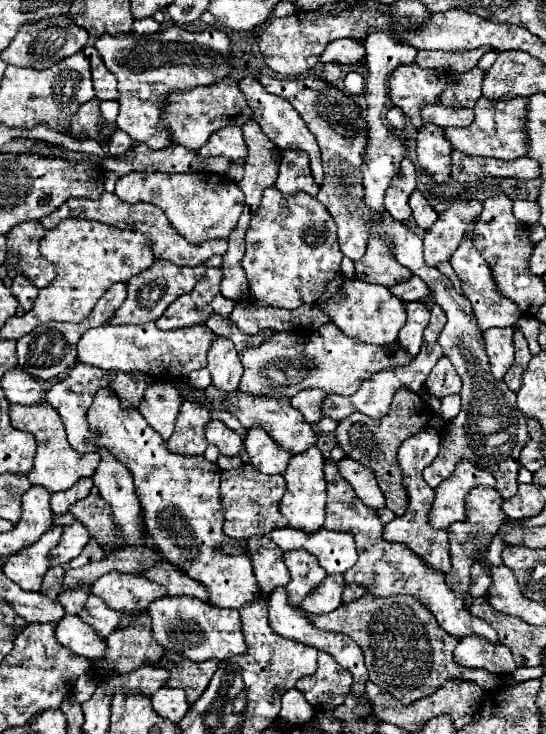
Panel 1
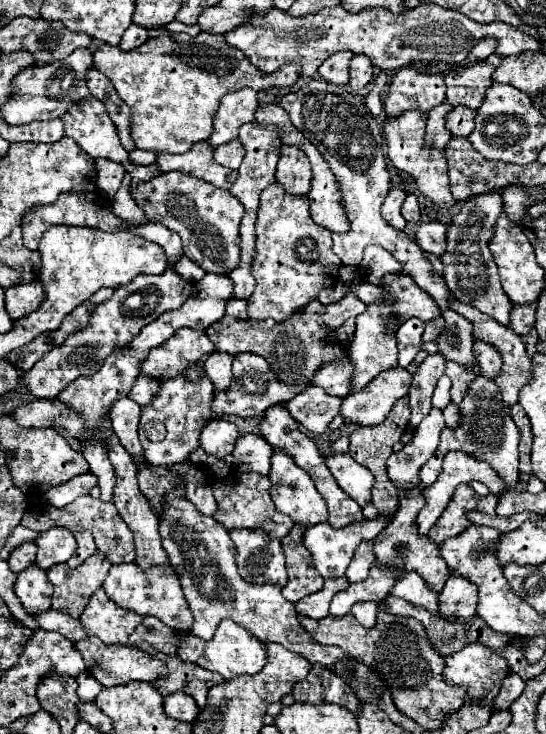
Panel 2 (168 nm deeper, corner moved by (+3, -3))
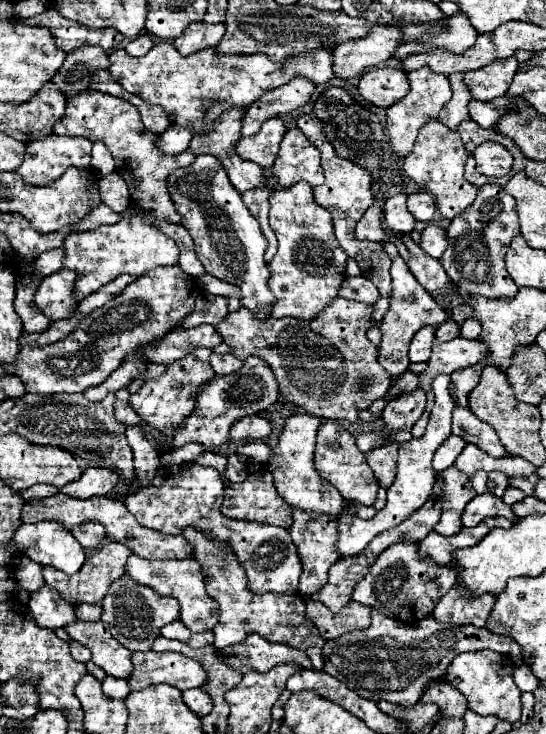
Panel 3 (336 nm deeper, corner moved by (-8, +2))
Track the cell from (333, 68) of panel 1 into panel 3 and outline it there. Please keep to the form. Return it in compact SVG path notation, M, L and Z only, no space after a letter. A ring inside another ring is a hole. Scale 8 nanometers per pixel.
M375 25L372 31L362 37L362 39L356 39L356 41L346 41L344 45L338 45L334 49L334 69L336 69L336 75L340 79L352 79L356 75L362 73L362 69L366 67L376 67L380 63L384 63L386 59L390 59L394 55L394 51L398 49L402 41L402 31L391 25Z

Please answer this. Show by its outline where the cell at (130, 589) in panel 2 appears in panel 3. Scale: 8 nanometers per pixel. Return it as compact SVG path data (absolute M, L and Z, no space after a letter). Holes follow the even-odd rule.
M132 555L126 563L126 575L142 585L152 587L160 595L172 595L180 601L180 621L192 629L192 633L202 633L210 631L218 623L218 605L216 601L208 595L206 591L206 573L200 567L198 561L194 559L168 559L168 561L152 561L152 559L142 559L138 555Z

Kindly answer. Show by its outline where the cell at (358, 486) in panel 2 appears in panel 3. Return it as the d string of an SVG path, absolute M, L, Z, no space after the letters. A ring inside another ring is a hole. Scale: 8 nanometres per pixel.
M332 419L324 421L318 429L314 463L316 463L316 471L320 473L320 477L330 481L346 501L354 505L372 505L376 501L378 481L366 463L366 455L356 447L356 437Z

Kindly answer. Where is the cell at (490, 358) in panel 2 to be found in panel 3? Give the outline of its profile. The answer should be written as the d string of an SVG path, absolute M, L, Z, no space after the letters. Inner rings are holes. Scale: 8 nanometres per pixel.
M464 337L452 339L448 343L434 343L432 347L432 357L428 361L428 367L420 373L420 389L424 389L426 393L432 389L432 382L436 375L440 373L454 373L458 367L456 365L474 365L480 359L486 357L486 345L480 343L478 339L468 341Z

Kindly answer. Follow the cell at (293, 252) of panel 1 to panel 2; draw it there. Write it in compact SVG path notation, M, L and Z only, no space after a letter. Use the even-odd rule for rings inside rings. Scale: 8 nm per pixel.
M271 184L265 192L261 192L255 230L257 230L257 256L253 258L251 270L253 270L253 278L257 280L257 286L251 298L247 300L249 318L253 320L271 318L275 322L283 322L293 314L293 310L307 306L311 300L317 300L323 288L329 288L339 282L337 272L341 268L341 260L331 250L333 246L331 232L313 222L305 196L291 196L283 190L281 184Z

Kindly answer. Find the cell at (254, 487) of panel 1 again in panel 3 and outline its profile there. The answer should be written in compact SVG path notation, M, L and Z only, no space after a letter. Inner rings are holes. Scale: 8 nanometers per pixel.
M262 469L258 473L250 473L242 483L232 483L230 487L226 487L224 503L222 503L220 511L228 519L256 521L256 523L268 523L268 525L278 525L278 527L292 525L292 509L276 491L276 487L272 483L272 473L266 469Z

